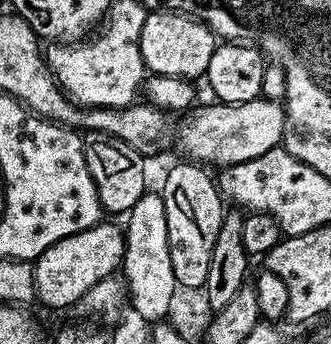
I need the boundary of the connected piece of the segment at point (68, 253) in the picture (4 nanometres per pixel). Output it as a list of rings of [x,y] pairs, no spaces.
[[[99,222],[88,230],[80,230],[68,238],[47,243],[46,249],[33,261],[36,296],[50,308],[77,305],[96,282],[107,280],[122,267],[126,249],[126,233],[114,224]]]

